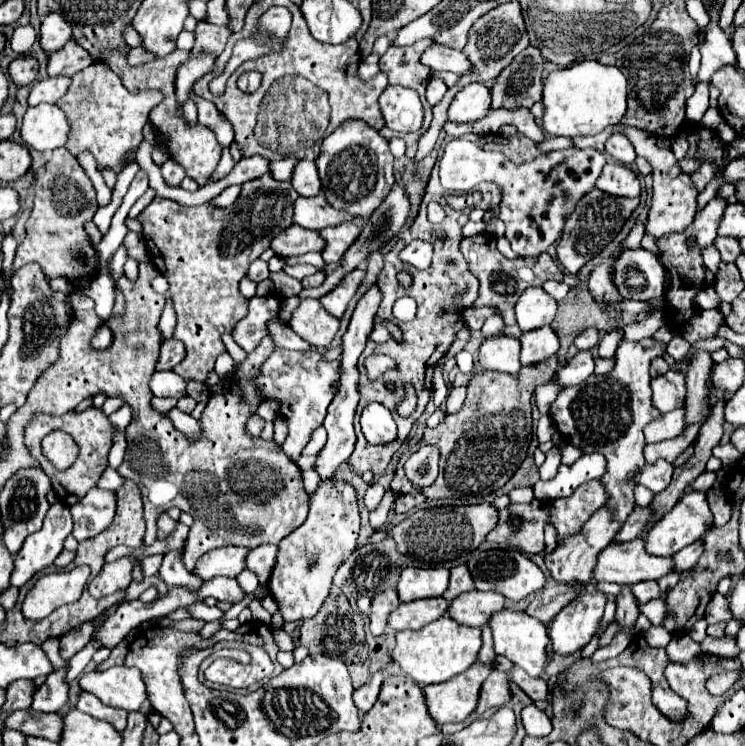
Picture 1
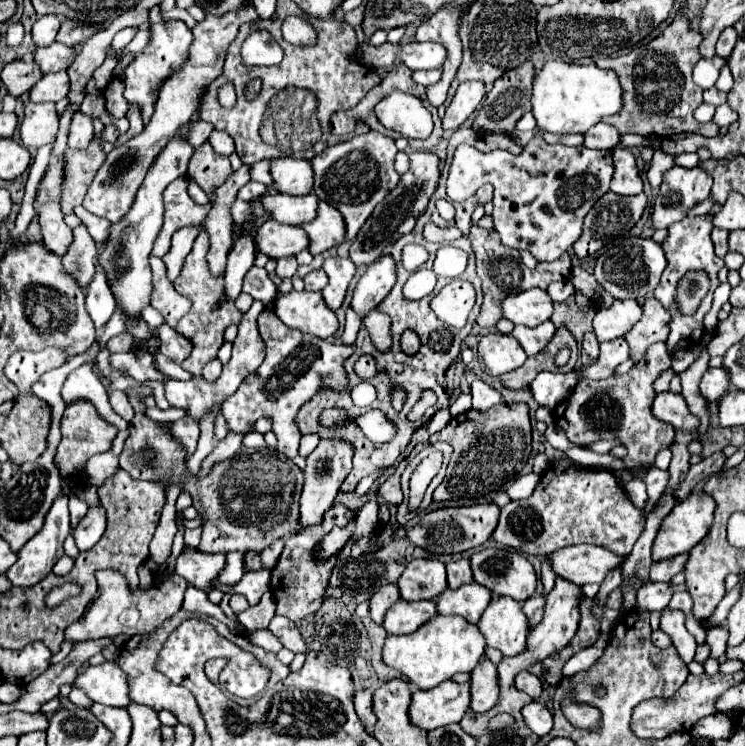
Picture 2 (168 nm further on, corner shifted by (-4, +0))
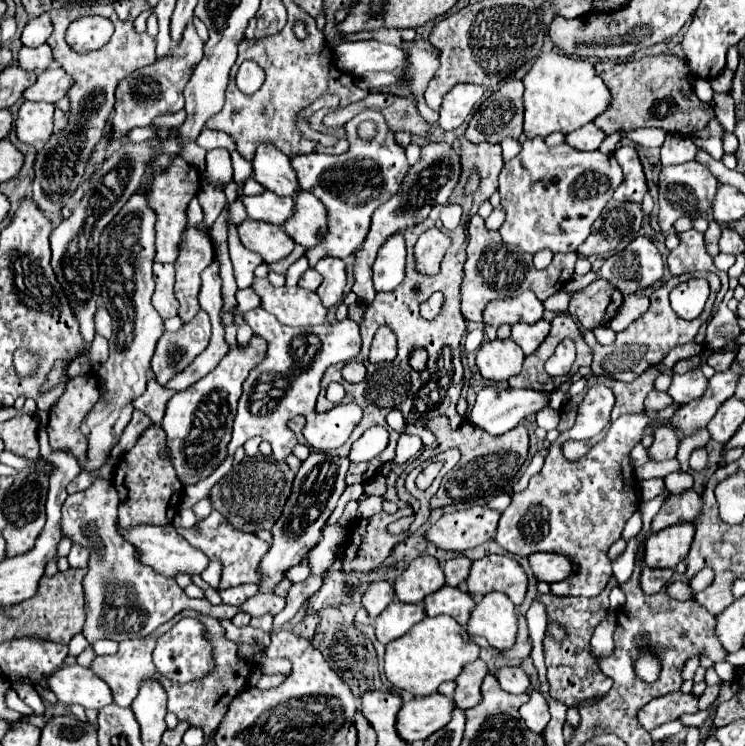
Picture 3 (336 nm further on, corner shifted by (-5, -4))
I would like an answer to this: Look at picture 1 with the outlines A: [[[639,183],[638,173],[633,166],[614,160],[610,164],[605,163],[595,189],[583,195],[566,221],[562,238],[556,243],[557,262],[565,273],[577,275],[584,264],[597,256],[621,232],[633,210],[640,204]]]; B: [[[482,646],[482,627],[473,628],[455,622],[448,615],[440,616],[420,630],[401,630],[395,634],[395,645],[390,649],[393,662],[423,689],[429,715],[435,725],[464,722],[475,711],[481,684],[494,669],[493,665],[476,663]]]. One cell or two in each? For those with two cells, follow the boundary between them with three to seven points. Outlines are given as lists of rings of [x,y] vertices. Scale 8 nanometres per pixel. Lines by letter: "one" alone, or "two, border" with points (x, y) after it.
A: two, border (595, 187), (615, 195), (638, 197)
B: two, border (475, 663), (448, 680), (437, 684), (425, 685), (422, 688)

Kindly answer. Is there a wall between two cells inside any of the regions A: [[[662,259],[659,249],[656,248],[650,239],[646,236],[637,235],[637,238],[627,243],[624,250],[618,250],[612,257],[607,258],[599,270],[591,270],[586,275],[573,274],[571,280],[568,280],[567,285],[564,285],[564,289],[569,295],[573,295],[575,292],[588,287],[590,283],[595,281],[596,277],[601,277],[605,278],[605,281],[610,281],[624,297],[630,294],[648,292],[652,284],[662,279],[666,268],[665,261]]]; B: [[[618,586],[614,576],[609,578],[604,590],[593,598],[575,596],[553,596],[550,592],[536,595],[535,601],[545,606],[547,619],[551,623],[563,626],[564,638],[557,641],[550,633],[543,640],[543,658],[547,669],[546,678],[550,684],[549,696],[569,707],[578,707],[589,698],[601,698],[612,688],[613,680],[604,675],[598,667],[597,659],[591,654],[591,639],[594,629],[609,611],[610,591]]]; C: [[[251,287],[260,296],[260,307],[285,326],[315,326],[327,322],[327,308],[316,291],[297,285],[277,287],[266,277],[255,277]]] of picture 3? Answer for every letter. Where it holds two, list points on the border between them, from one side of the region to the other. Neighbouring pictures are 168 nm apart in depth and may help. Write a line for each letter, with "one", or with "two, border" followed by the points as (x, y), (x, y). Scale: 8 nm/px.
A: one
B: one
C: one

